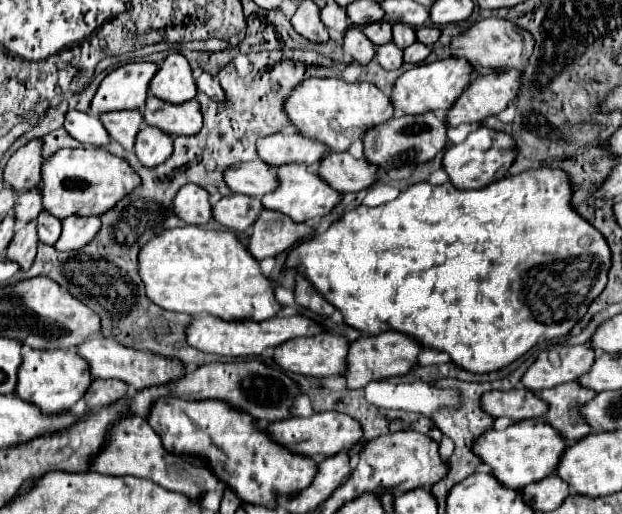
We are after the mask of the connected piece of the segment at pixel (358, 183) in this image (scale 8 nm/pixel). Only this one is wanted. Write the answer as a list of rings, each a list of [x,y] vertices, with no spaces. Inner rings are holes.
[[[328,152],[316,170],[316,174],[336,192],[360,192],[374,184],[374,166],[370,166],[364,158],[354,158],[348,152],[336,154]]]

